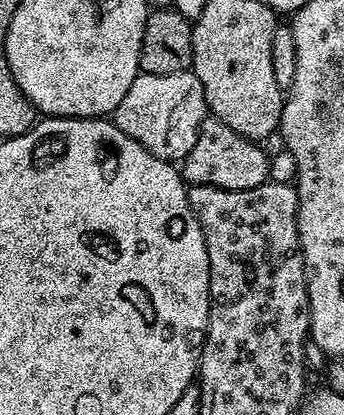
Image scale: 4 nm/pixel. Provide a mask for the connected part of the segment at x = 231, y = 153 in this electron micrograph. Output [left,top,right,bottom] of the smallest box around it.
[182,117,269,189]

